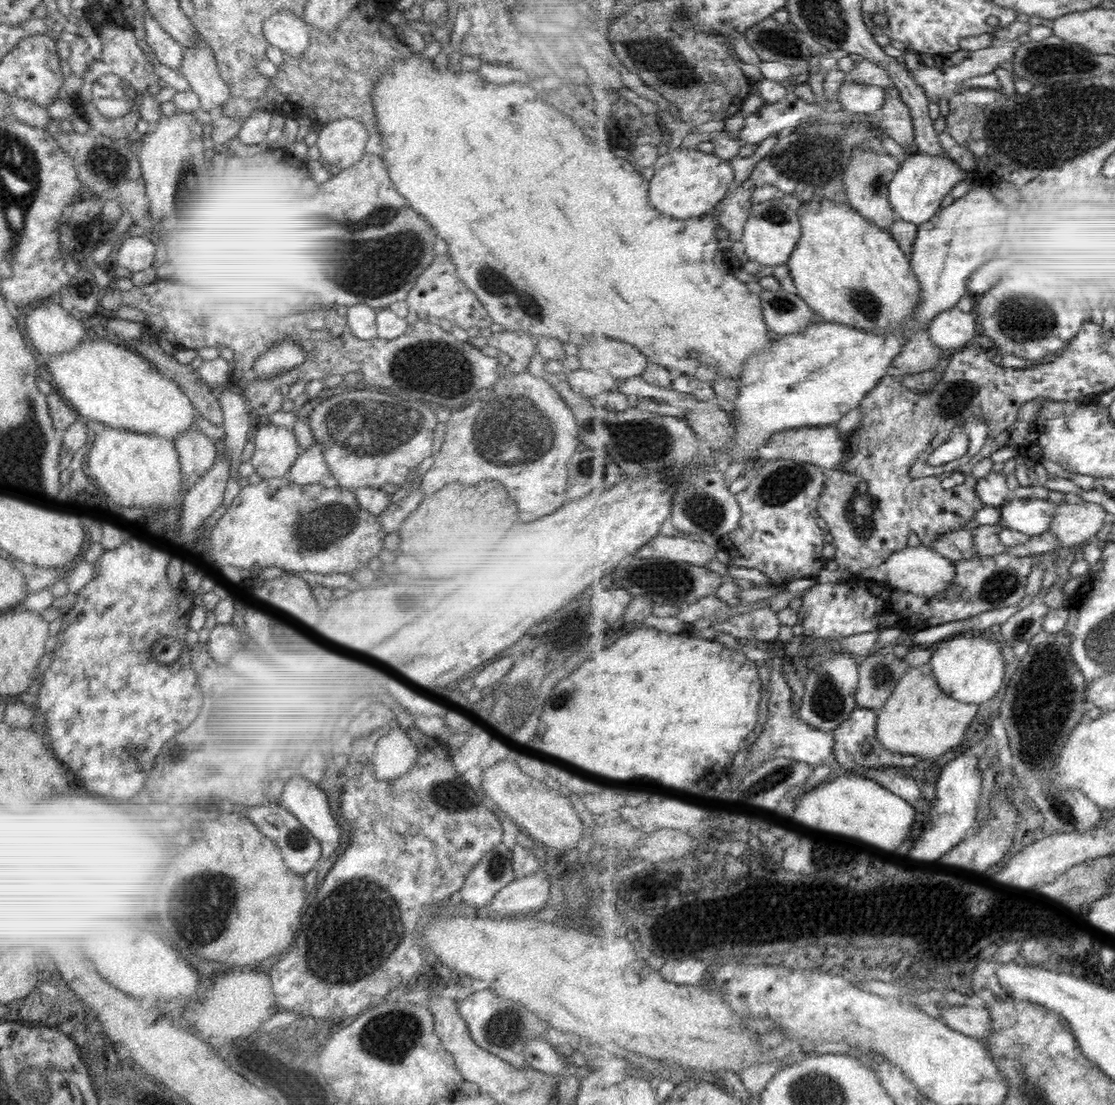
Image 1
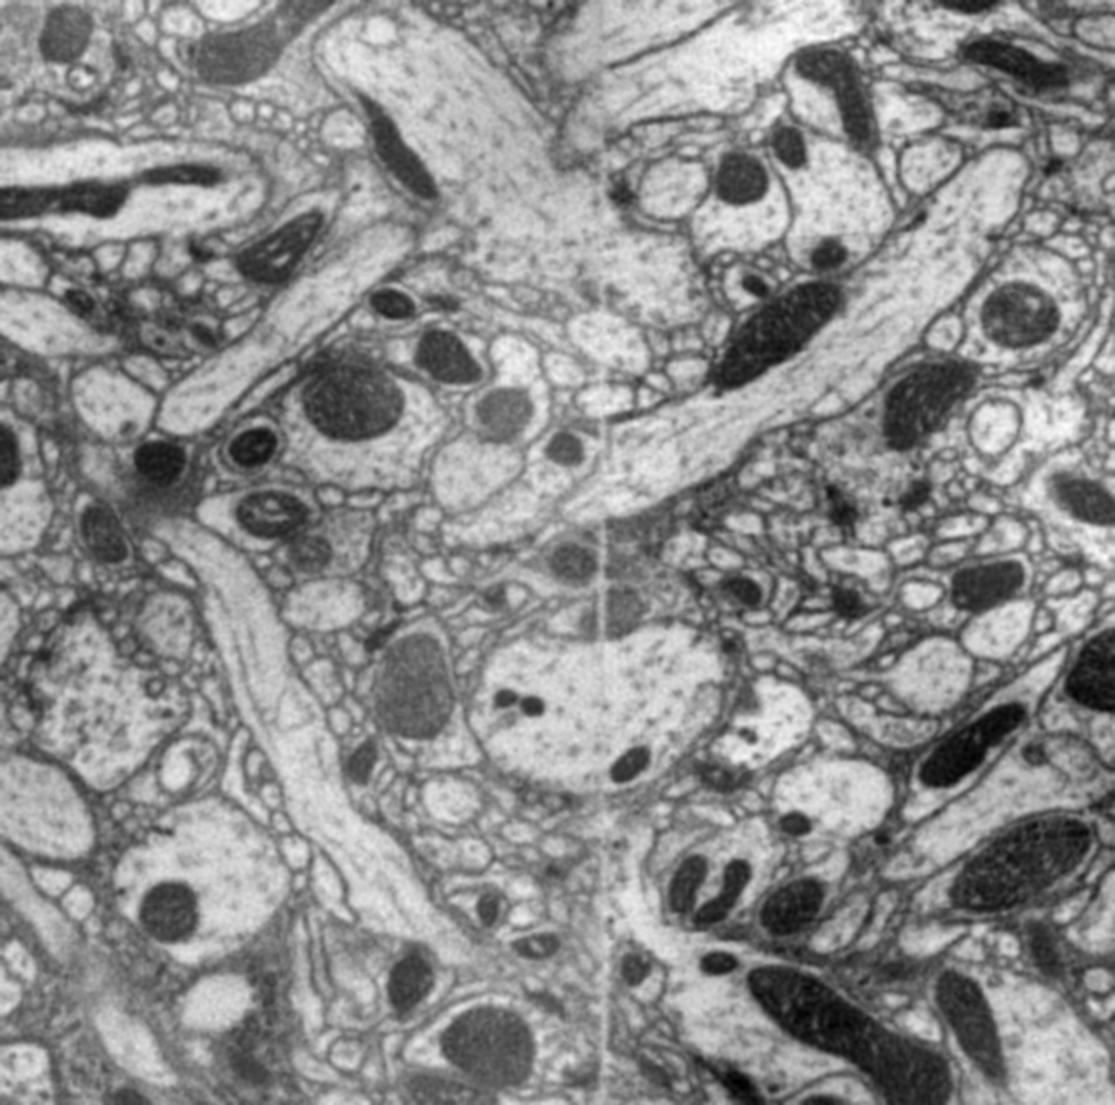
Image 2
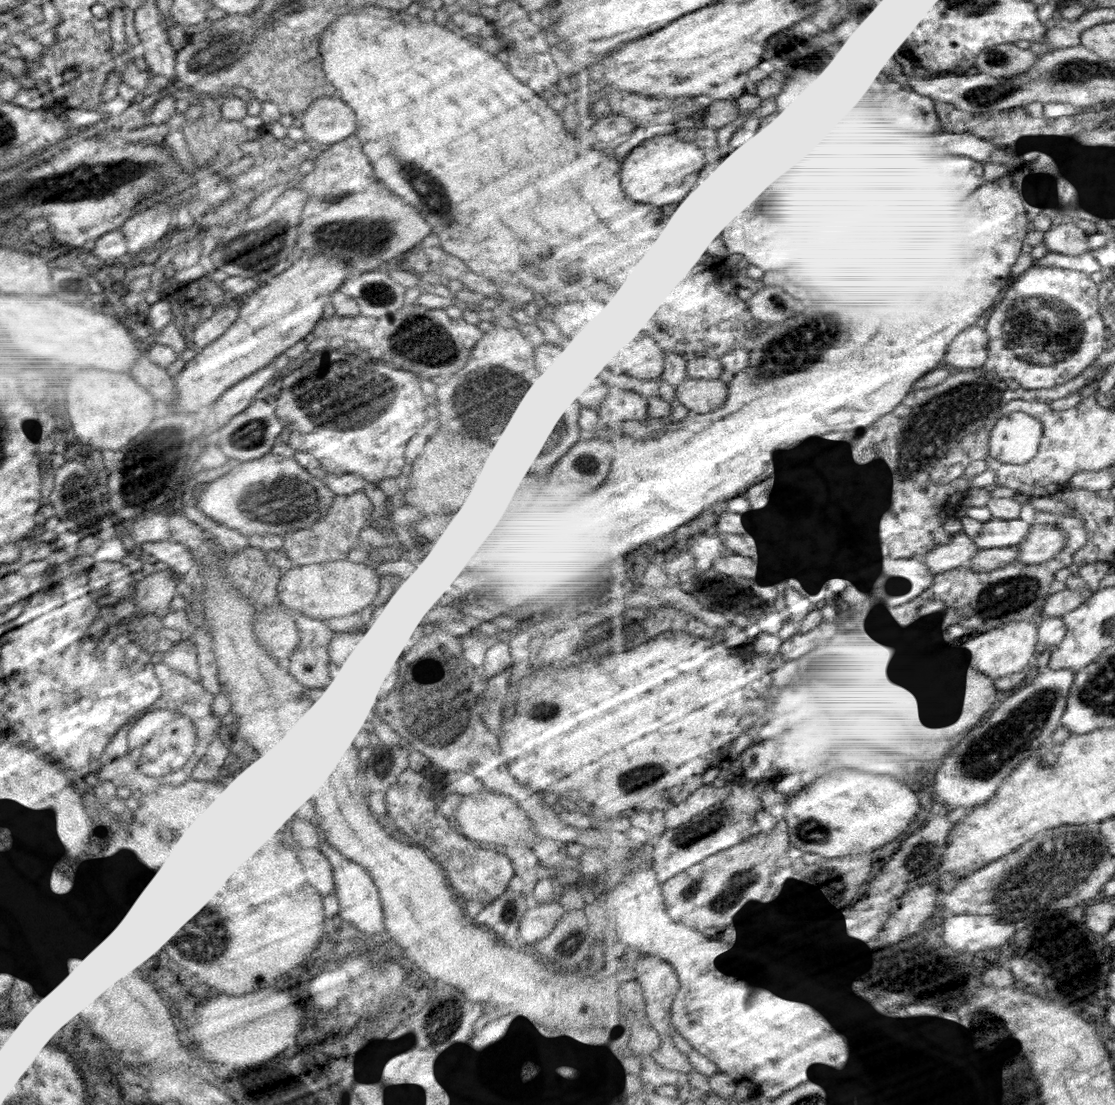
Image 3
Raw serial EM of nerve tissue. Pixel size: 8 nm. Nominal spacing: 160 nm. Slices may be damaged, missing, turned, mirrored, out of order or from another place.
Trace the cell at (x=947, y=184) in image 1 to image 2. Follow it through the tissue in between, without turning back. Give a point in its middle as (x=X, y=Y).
(x=926, y=164)

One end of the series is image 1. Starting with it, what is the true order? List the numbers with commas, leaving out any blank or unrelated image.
1, 3, 2

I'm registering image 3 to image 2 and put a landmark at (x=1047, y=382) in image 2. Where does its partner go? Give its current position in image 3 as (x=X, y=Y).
(x=1067, y=399)

